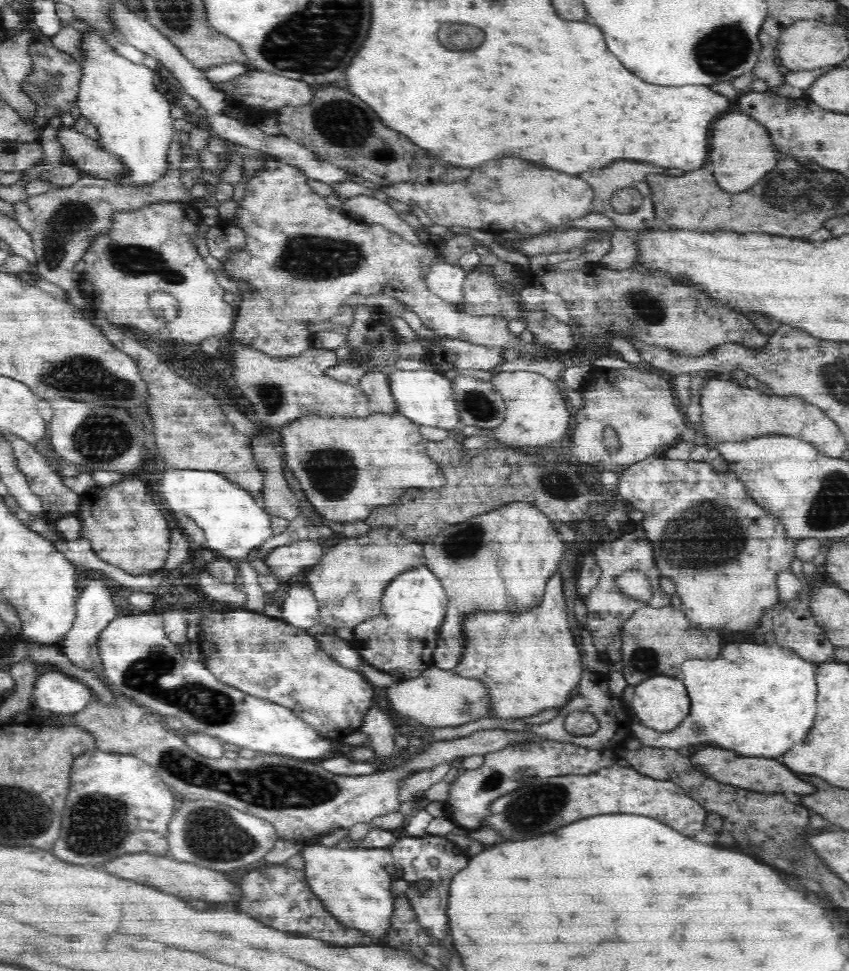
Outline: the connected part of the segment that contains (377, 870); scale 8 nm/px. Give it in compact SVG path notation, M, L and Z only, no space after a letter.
M342 843L332 847L317 844L308 845L302 850L302 856L306 860L306 880L321 903L351 929L384 938L396 899L390 891L394 879L391 847L346 848Z

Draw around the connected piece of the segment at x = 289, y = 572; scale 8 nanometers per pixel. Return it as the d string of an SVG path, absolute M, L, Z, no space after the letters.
M299 540L282 544L261 559L268 565L271 575L280 581L288 581L300 574L306 566L316 565L324 552L317 540Z

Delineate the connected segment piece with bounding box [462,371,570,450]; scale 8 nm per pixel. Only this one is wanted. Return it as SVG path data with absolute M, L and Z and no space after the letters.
M499 371L492 373L491 382L500 392L506 402L505 419L497 428L494 438L481 438L471 436L463 439L469 450L476 450L488 442L503 442L506 446L546 446L559 444L565 436L568 422L570 422L570 411L568 401L562 398L563 389L561 383L536 372Z

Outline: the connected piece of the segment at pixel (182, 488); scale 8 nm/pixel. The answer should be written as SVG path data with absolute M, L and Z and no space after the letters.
M185 469L160 471L160 473L161 478L159 476L156 482L153 482L153 487L162 492L162 498L168 503L168 509L175 514L188 514L203 528L204 546L236 563L242 579L241 584L248 593L243 607L262 613L265 606L262 603L263 590L258 585L255 569L247 564L253 556L251 550L274 534L270 523L272 514L264 505L262 490L258 492L246 490L217 471Z

